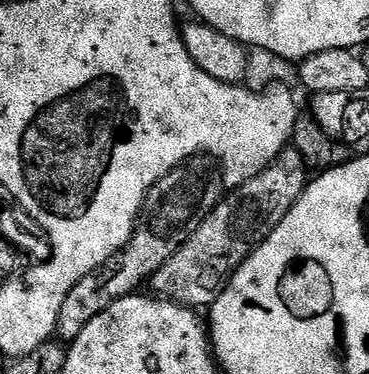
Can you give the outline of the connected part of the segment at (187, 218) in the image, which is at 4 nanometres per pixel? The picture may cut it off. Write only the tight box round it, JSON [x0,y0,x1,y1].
[57,155,224,343]

